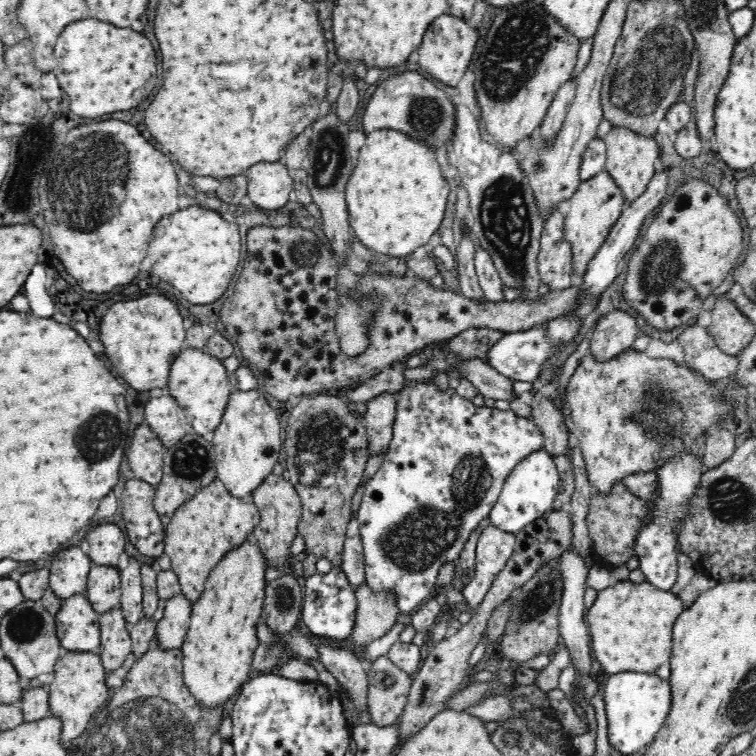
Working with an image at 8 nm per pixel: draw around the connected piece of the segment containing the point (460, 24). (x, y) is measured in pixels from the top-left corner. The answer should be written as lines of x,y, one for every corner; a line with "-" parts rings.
442,14
430,24
426,30
422,44
417,48
420,68
424,68
434,78
442,80
448,86
455,86
460,82
466,70
469,68
472,55
479,48
484,32
470,28
464,19

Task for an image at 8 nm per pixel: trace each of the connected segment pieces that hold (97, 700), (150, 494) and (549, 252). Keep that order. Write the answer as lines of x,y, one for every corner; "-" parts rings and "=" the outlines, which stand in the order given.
68,651
58,659
54,668
55,680
46,686
49,691
49,709
53,716
61,720
60,740
70,743
78,738
92,718
95,710
108,700
106,674
99,653
=
136,478
124,487
122,518
128,542
144,556
157,558
165,550
165,527
154,507
156,488
=
556,204
544,220
537,260
541,282
549,286
550,291
561,291
572,286
573,256
563,231
565,216
558,211
558,206

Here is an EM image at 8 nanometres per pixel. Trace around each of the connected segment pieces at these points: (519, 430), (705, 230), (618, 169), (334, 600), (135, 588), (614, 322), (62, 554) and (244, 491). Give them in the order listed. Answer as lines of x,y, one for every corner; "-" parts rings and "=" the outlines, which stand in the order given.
404,380
404,388
394,392
396,395
396,416
394,416
394,426
392,426
392,438
389,447
384,455
383,462
366,484
366,491
360,503
357,520
359,521
360,537
362,537
364,557
365,557
365,582
372,591
382,594
393,594
394,602
398,605
398,610
404,615
413,614
422,605
424,598
430,597
432,588
436,586
437,576
440,567
444,564
457,564
460,560
460,553
464,550
470,532
475,530
480,522
490,515
494,504
497,504
506,477
513,471
513,468
538,450
545,448
544,435
540,434
536,423
529,418
522,418
512,410
500,410
496,407
476,406
470,399
458,396
454,384
451,384
446,391
440,391
436,385
430,382
418,382
417,380
=
688,178
684,184
674,188
674,194
664,206
660,206
660,212
648,228
640,230
636,250
628,260
622,295
628,305
644,317
647,324
658,330
672,331
676,326
682,326
692,318
696,319
704,310
704,300
724,282
728,272
735,268
744,250
742,238
744,234
738,216
717,188
703,179
=
612,127
605,138
606,162
605,170
614,179
622,191
625,200
636,200
648,186
654,176
654,164
660,156
660,145
653,137
644,137
632,132
629,128
=
333,566
326,574
316,573
310,578
303,578
302,622
310,634
326,638
330,642
346,640
356,625
356,595
348,577
341,566
=
130,557
128,566
119,571
121,576
121,602
118,607
122,610
128,626
133,626
143,618
143,584
141,581
141,563
=
624,310
602,315
594,327
589,350
600,362
613,359
630,349
634,339
640,334
636,318
=
80,548
60,550
50,562
49,588
60,599
84,595
87,591
90,564
91,558
=
233,390
222,420
210,437
215,450
217,479
226,485
230,495
248,502
252,501
254,490
268,479
280,458
280,419
272,403
261,390

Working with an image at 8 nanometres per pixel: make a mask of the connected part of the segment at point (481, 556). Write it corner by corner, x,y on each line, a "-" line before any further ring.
491,524
479,535
475,575
462,588
466,609
470,614
476,614
476,607
483,601
496,575
512,557
515,545
515,534
504,532

